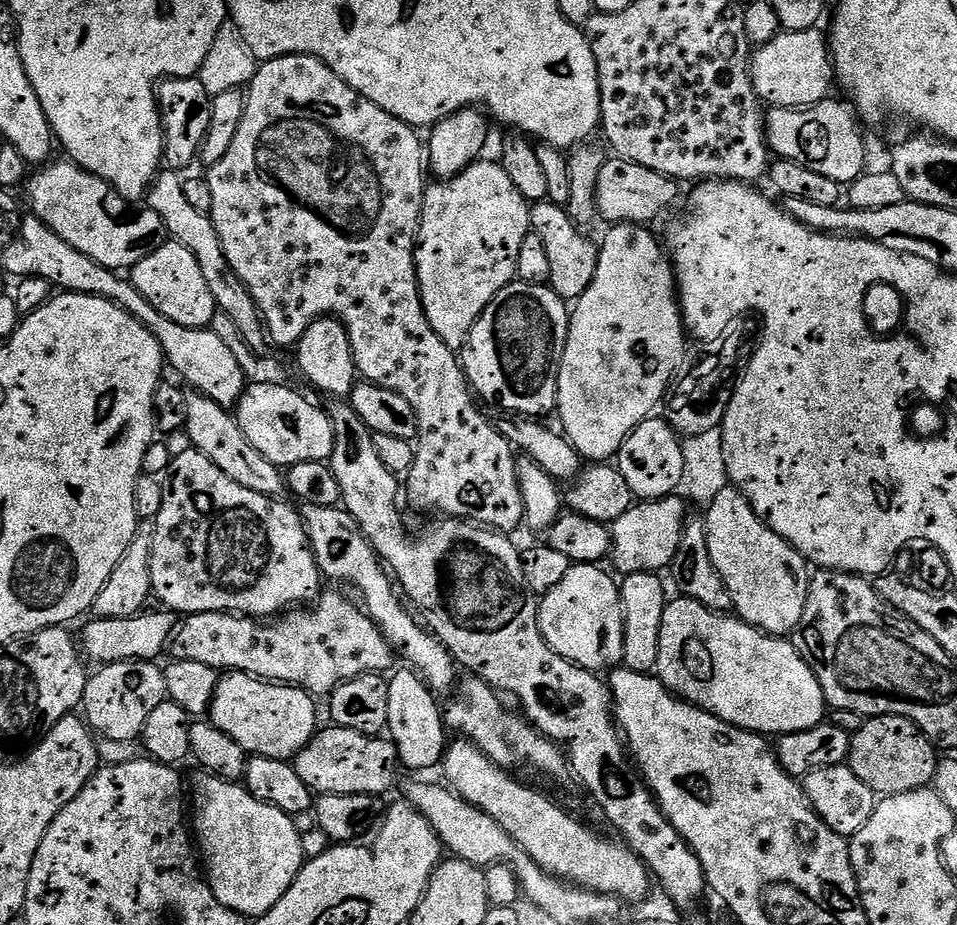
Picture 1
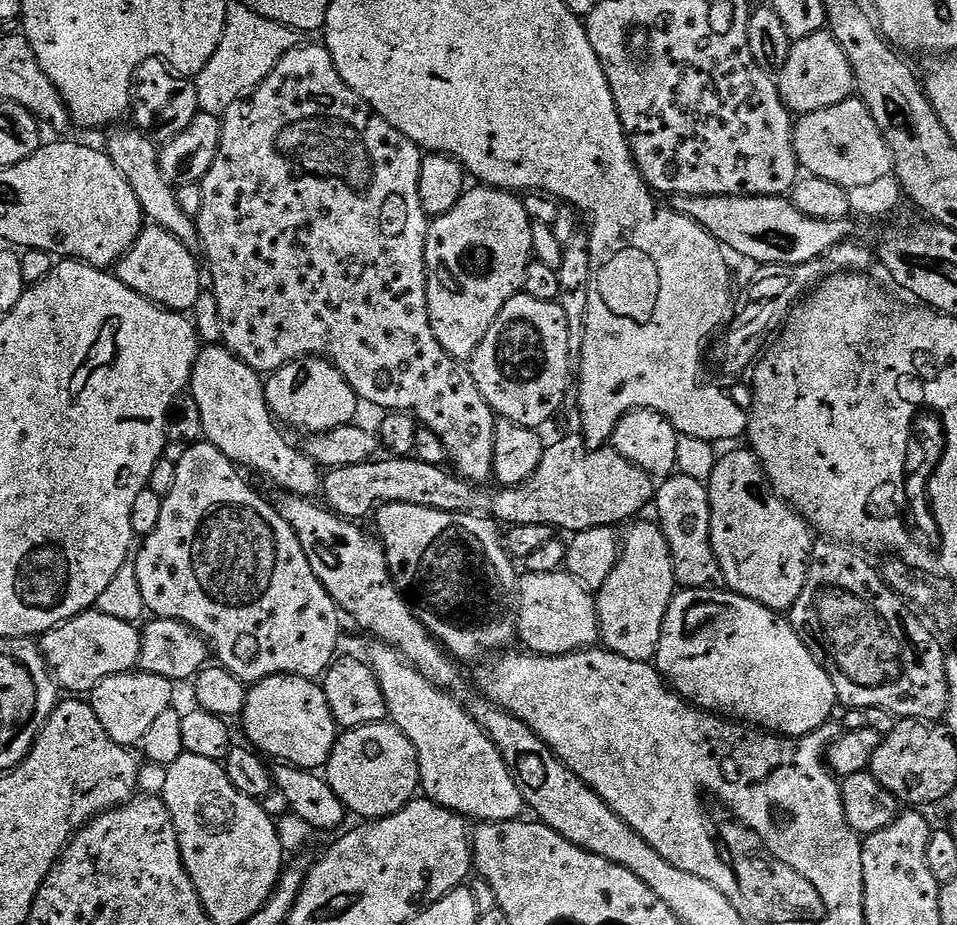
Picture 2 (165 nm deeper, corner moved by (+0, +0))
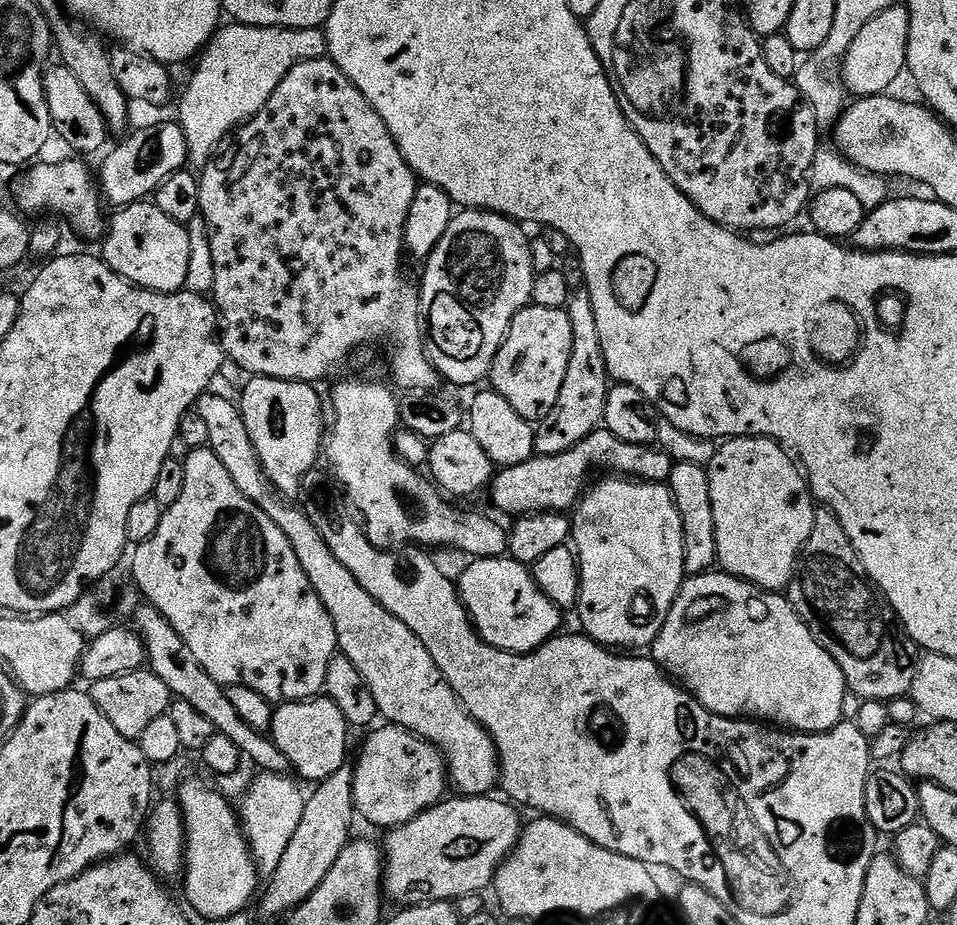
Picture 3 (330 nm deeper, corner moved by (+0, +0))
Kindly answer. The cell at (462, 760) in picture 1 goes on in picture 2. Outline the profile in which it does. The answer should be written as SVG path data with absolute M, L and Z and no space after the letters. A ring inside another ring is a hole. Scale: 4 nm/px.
M373 643L370 663L382 686L391 723L414 742L420 763L423 795L472 822L519 820L526 805L512 771L502 762L496 744L485 734L451 691L434 686L389 644Z

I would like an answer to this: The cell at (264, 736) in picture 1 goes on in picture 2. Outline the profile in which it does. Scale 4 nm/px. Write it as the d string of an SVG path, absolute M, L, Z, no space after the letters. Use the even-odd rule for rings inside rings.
M271 676L251 685L242 723L248 735L247 743L257 753L309 770L320 770L327 765L338 735L336 719L330 714L330 702L326 702L323 687L307 676Z

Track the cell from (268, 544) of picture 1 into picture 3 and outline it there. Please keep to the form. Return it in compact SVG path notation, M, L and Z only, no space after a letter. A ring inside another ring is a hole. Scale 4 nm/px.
M211 448L191 449L189 456L184 460L184 469L186 483L182 489L182 498L178 498L174 506L164 510L162 522L158 522L158 530L154 530L154 538L135 545L133 552L136 553L132 556L132 576L136 579L141 594L144 595L141 597L147 603L153 604L162 614L162 618L166 618L166 622L170 622L170 626L178 630L178 638L182 638L182 642L190 646L190 654L198 658L202 670L206 670L206 674L210 674L214 682L228 688L246 686L262 694L262 698L272 701L276 706L289 704L291 700L311 700L319 697L324 692L326 666L330 666L332 657L338 652L336 631L326 606L322 606L322 598L318 598L314 586L310 586L310 578L306 578L306 570L302 570L302 562L298 562L298 554L294 554L294 546L290 546L286 534L282 534L282 530L274 526L272 519L257 504L250 502L250 498L246 498L246 494L242 494L238 486L234 486L234 478L230 478L226 466L222 466L218 454L214 454Z

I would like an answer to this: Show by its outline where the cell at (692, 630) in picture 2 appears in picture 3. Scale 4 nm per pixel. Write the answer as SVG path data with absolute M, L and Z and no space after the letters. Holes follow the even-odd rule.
M723 570L703 572L700 576L688 576L685 579L658 638L652 644L650 656L665 674L715 716L743 718L753 722L763 722L765 725L775 726L781 730L807 733L828 732L830 729L838 727L844 720L844 698L849 695L849 690L842 670L838 666L838 662L834 662L834 658L814 638L814 634L810 634L810 630L804 625L802 618L792 608L792 601L788 599L787 595L765 592L763 588L755 588L754 585L748 584L736 576L730 576Z

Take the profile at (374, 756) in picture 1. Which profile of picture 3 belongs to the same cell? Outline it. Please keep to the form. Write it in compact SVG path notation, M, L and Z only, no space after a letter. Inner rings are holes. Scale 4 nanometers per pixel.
M383 727L367 733L368 741L360 757L354 760L354 802L361 817L364 815L383 830L391 830L418 818L418 814L445 799L444 791L449 791L450 781L444 755L429 740L404 728Z

